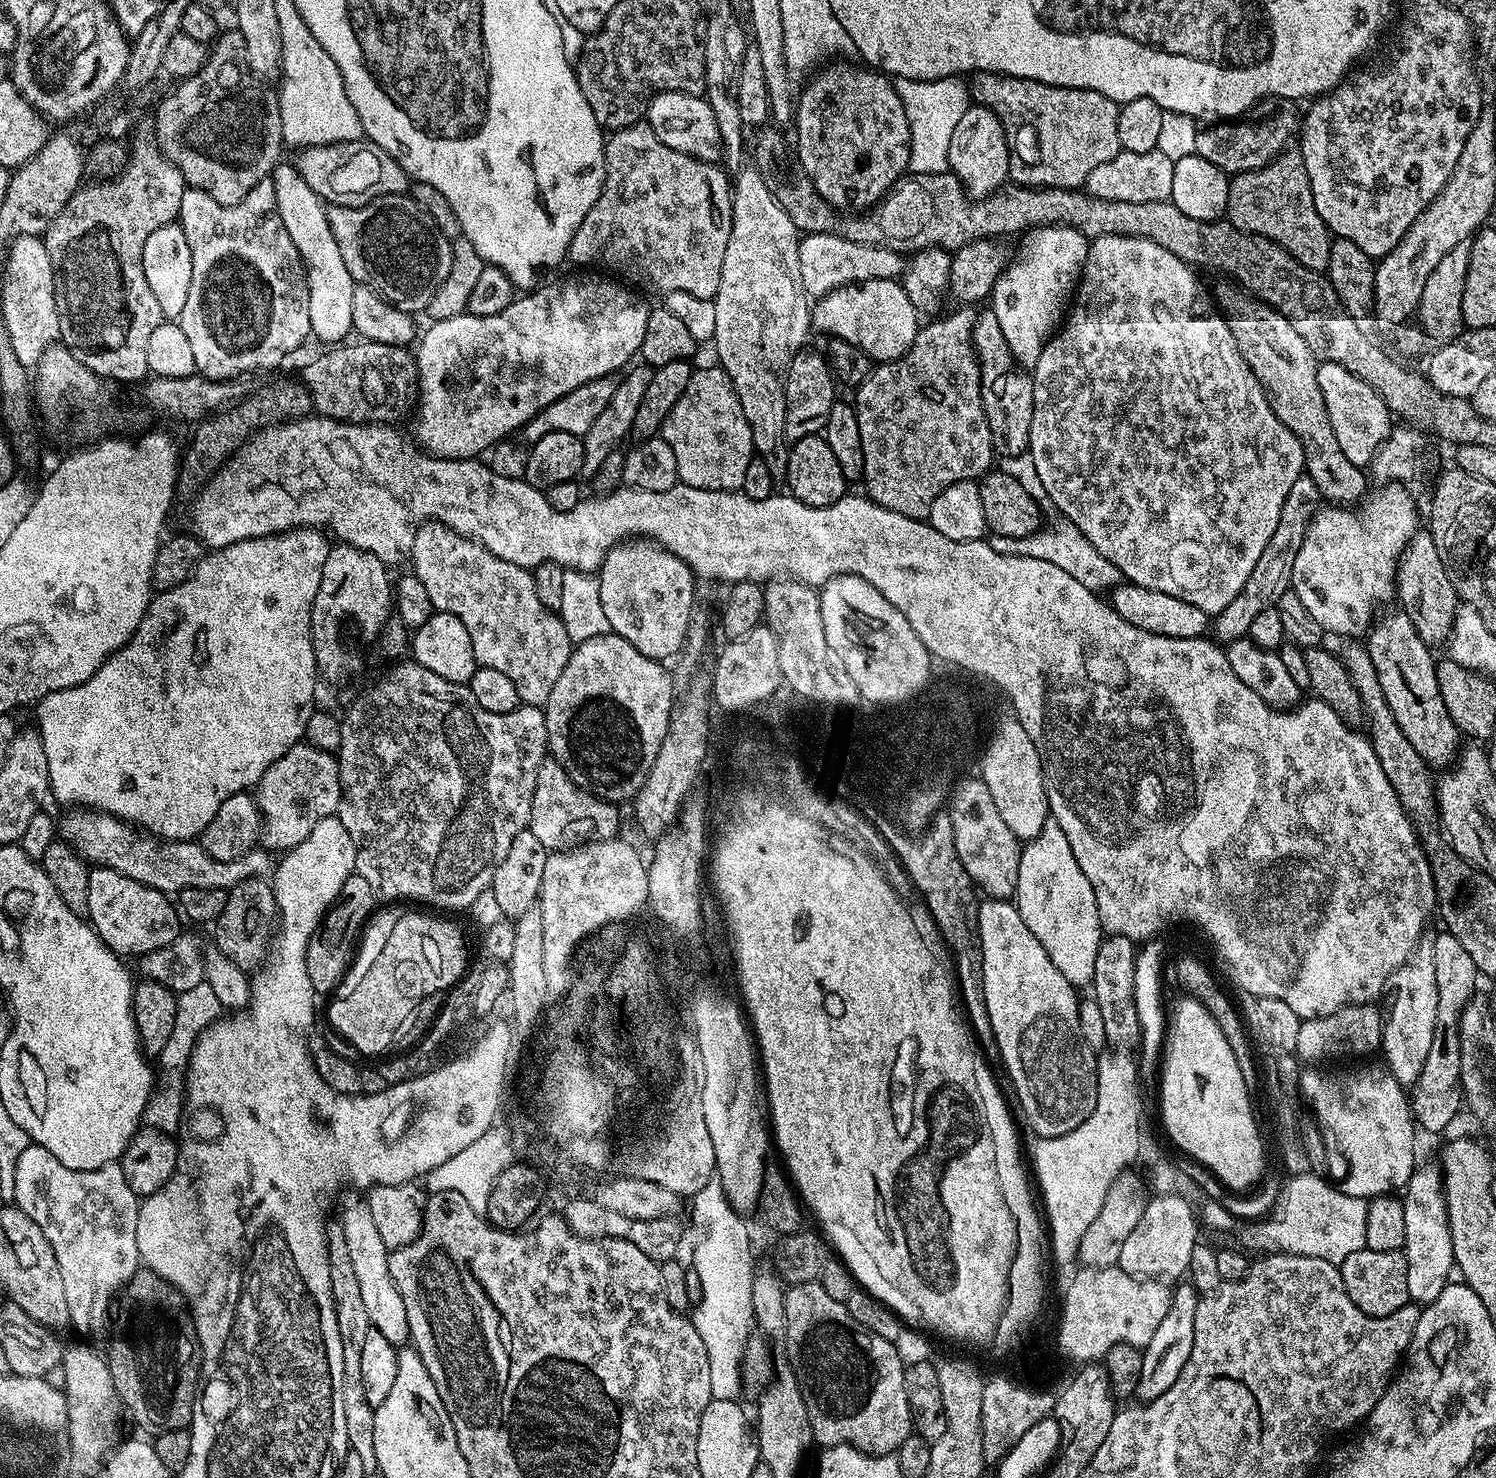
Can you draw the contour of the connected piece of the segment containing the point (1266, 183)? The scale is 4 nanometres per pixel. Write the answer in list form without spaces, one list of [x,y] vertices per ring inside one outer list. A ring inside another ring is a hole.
[[[1285,150],[1269,162],[1265,168],[1250,172],[1238,172],[1230,180],[1230,198],[1226,219],[1238,230],[1251,232],[1253,236],[1265,236],[1284,247],[1302,266],[1321,274],[1327,273],[1328,259],[1332,253],[1332,240],[1328,227],[1322,222],[1318,210],[1314,206],[1314,194],[1310,190],[1310,178],[1306,174],[1304,160],[1299,151]]]

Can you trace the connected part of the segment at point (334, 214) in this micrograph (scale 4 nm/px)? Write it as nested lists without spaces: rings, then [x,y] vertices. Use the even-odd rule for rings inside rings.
[[[399,192],[377,194],[367,204],[342,205],[328,208],[328,221],[334,230],[338,250],[342,250],[342,259],[346,261],[346,270],[350,270],[357,284],[365,284],[374,289],[379,296],[396,304],[404,312],[423,313],[430,298],[442,286],[446,274],[452,269],[452,240],[434,222],[430,213],[412,199],[411,195]]]

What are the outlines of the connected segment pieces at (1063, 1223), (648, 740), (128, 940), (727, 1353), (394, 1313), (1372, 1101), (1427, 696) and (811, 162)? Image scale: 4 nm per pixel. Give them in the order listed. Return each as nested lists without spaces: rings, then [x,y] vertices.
[[[1112,1051],[1116,1052],[1110,1053],[1109,1056],[1101,1055],[1096,1066],[1096,1105],[1090,1118],[1086,1118],[1082,1126],[1061,1136],[1037,1139],[1036,1149],[1032,1152],[1031,1167],[1034,1169],[1039,1199],[1040,1196],[1044,1199],[1042,1212],[1046,1217],[1047,1231],[1050,1233],[1050,1256],[1051,1259],[1052,1256],[1056,1259],[1056,1272],[1064,1282],[1076,1279],[1082,1234],[1086,1234],[1090,1222],[1094,1222],[1098,1210],[1102,1210],[1102,1202],[1106,1202],[1106,1194],[1112,1188],[1112,1184],[1140,1152],[1140,1084],[1136,1081],[1136,1064],[1124,1053],[1127,1051]]]
[[[613,631],[604,632],[600,636],[586,638],[585,641],[577,643],[573,647],[570,658],[566,662],[566,670],[562,670],[558,682],[554,682],[554,690],[550,690],[550,698],[542,706],[546,718],[548,752],[551,759],[560,763],[562,770],[566,770],[566,774],[570,774],[570,778],[579,788],[594,794],[599,800],[606,800],[609,804],[617,806],[623,805],[623,800],[631,801],[646,782],[646,774],[650,770],[650,766],[654,766],[654,758],[658,758],[658,750],[662,748],[662,738],[666,738],[668,723],[672,720],[674,703],[672,676],[664,667],[665,665],[661,661],[646,658],[646,654],[642,654],[642,650],[634,650],[634,646],[630,646],[630,642],[626,642],[626,638],[616,635]]]
[[[93,867],[89,871],[88,881],[90,902],[87,919],[96,929],[100,941],[117,956],[143,958],[146,953],[162,950],[162,946],[176,940],[182,921],[176,915],[175,903],[165,893],[142,886],[118,874],[113,868]]]
[[[710,1179],[696,1196],[691,1197],[690,1204],[692,1220],[700,1227],[700,1237],[690,1260],[698,1274],[700,1298],[691,1309],[690,1319],[698,1330],[698,1338],[702,1338],[702,1346],[706,1346],[706,1358],[710,1360],[712,1398],[736,1400],[742,1392],[740,1365],[754,1329],[752,1240],[744,1225],[745,1217],[732,1209],[719,1180]]]
[[[356,1196],[345,1198],[340,1208],[340,1236],[344,1239],[343,1259],[358,1284],[358,1294],[362,1298],[362,1306],[366,1306],[369,1325],[377,1328],[382,1338],[389,1340],[393,1346],[403,1345],[409,1339],[406,1308],[402,1306],[402,1298],[390,1278],[388,1255],[384,1243],[378,1238],[378,1230],[374,1230],[367,1199],[360,1197],[359,1200]]]
[[[1308,1066],[1301,1071],[1300,1091],[1305,1101],[1312,1100],[1314,1116],[1324,1116],[1320,1124],[1328,1124],[1328,1128],[1340,1136],[1340,1144],[1344,1144],[1344,1152],[1348,1152],[1348,1160],[1352,1160],[1352,1176],[1348,1176],[1348,1187],[1343,1191],[1348,1195],[1371,1198],[1403,1189],[1418,1164],[1416,1136],[1412,1133],[1412,1105],[1405,1085],[1397,1082],[1383,1067],[1352,1068],[1349,1072],[1319,1072],[1316,1068],[1319,1067]]]
[[[1402,610],[1395,611],[1380,616],[1367,630],[1370,662],[1374,662],[1378,670],[1378,683],[1382,685],[1382,694],[1386,694],[1386,706],[1390,706],[1394,722],[1402,726],[1402,734],[1406,734],[1410,746],[1414,746],[1430,766],[1451,765],[1461,751],[1462,733],[1456,729],[1438,690],[1437,657],[1432,657],[1433,649],[1422,642],[1408,615]]]
[[[852,62],[825,63],[811,77],[813,80],[805,86],[804,93],[799,93],[795,107],[797,148],[794,152],[800,155],[799,167],[813,180],[826,202],[839,210],[867,210],[879,203],[909,171],[911,128],[895,83],[875,68],[860,62],[848,63]]]

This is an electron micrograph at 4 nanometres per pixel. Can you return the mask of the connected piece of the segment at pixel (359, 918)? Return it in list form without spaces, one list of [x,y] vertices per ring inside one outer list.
[[[353,874],[346,878],[346,882],[342,882],[342,890],[338,890],[334,902],[320,919],[316,933],[312,935],[306,946],[304,961],[313,993],[331,994],[340,985],[341,978],[347,972],[349,964],[352,963],[358,937],[361,935],[364,925],[373,915],[372,900],[374,901],[372,887],[361,876]]]

